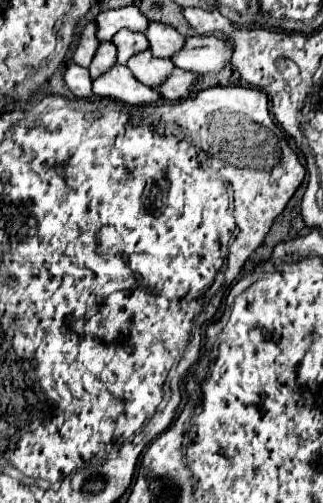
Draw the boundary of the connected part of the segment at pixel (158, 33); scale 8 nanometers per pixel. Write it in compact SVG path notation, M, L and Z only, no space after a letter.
M148 22L146 38L150 42L150 52L160 58L170 58L172 52L184 44L184 36L178 34L178 30L160 22Z

